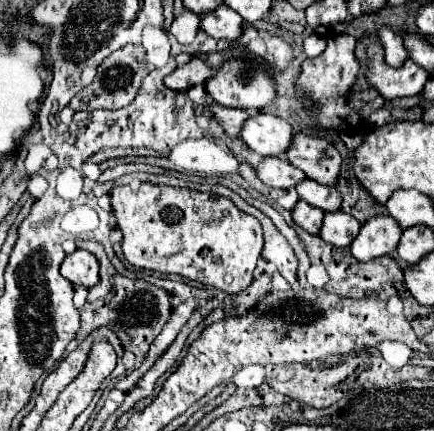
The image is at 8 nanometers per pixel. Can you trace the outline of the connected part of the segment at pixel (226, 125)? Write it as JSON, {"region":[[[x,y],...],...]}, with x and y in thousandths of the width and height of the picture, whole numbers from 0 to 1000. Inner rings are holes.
{"region":[[[512,244],[493,248],[493,276],[512,290],[530,323],[553,323],[562,285],[576,276],[576,262],[562,253],[521,253]]]}

